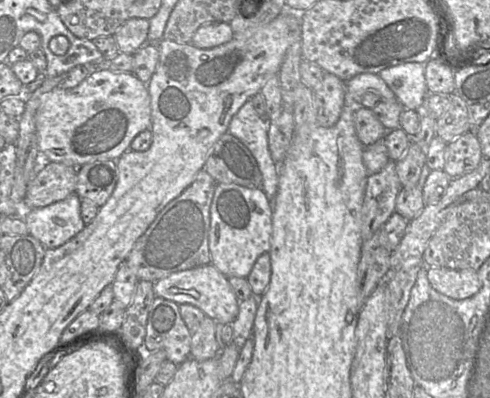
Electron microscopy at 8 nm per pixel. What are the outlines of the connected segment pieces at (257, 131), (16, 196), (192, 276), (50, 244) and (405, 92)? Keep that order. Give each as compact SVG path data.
M251 99L246 101L239 111L232 117L228 126L228 132L239 139L249 149L255 158L262 174L262 189L269 200L273 202L278 189L280 164L276 164L271 157L268 147L268 129L269 121L266 118L260 117L256 113Z
M65 74L46 77L43 83L31 95L25 97L25 110L18 120L16 145L16 167L11 199L15 203L24 201L27 185L38 172L38 166L46 166L49 161L38 150L38 135L35 123L37 110L42 103L42 96L64 80Z
M211 263L171 273L156 281L153 291L156 297L174 301L179 305L196 306L216 323L232 324L238 315L239 300L232 290L228 277Z
M73 193L46 207L26 209L24 221L29 234L46 249L62 246L86 226L81 218L81 202Z
M409 62L388 67L378 73L404 109L417 110L428 95L426 62Z

